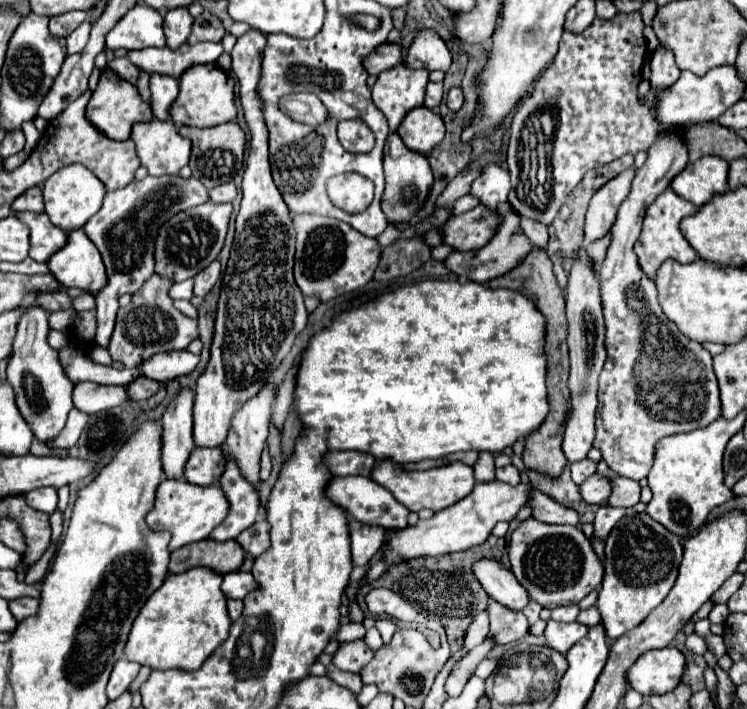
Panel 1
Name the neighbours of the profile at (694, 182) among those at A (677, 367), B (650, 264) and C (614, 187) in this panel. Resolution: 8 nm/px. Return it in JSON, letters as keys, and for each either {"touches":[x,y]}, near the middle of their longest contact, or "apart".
{"A":{"touches":[678,174]},"B":{"touches":[681,197]},"C":"apart"}

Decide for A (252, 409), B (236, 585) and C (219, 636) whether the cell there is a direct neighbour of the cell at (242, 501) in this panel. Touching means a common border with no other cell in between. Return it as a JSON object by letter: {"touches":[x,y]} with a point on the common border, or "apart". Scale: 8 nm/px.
{"A":{"touches":[242,476]},"B":"apart","C":"apart"}

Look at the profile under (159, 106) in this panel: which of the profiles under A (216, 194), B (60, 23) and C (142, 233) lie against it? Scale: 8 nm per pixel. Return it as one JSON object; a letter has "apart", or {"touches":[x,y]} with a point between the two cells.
{"A":"apart","B":"apart","C":"apart"}

